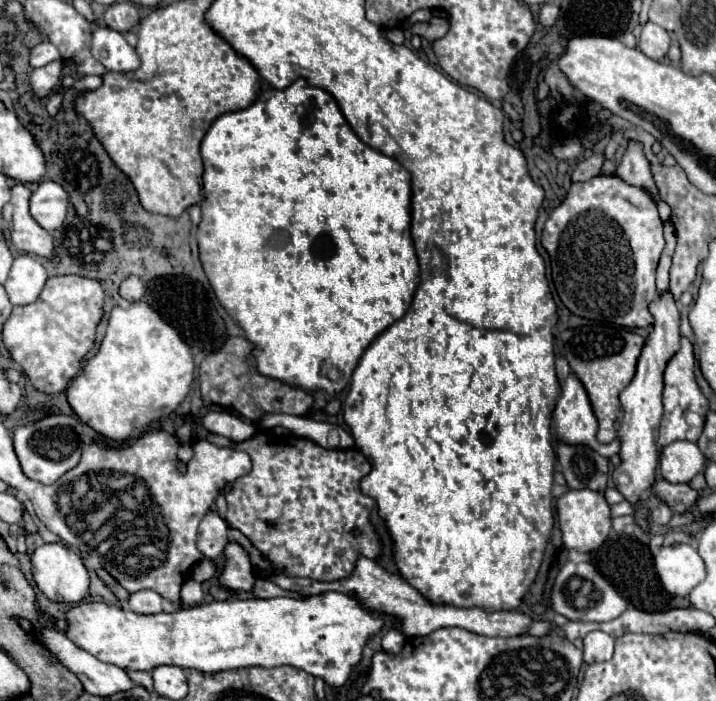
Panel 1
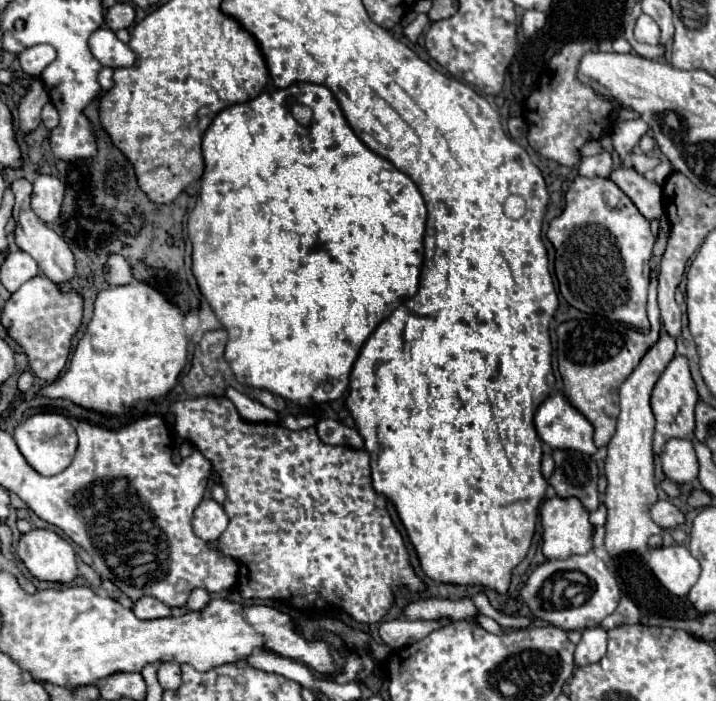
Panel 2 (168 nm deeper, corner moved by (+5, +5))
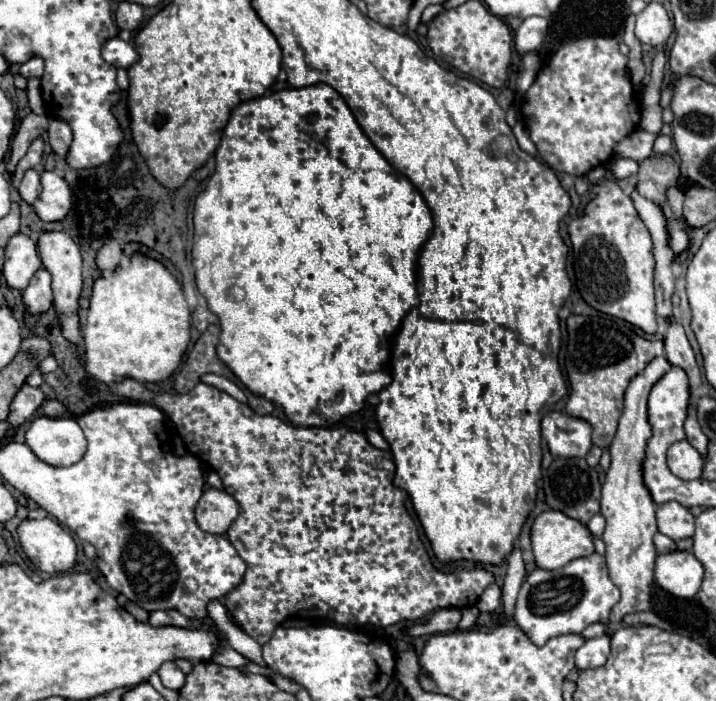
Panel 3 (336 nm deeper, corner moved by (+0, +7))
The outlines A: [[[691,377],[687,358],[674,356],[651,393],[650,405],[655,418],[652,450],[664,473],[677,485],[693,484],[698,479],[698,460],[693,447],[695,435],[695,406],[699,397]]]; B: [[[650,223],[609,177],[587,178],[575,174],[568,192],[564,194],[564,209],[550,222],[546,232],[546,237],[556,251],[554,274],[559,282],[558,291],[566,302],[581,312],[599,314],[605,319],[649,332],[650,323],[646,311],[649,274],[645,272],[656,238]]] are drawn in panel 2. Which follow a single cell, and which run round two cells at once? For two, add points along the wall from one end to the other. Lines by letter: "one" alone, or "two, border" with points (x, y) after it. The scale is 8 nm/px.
A: two, border (693, 441), (673, 437), (661, 448), (658, 457)
B: one

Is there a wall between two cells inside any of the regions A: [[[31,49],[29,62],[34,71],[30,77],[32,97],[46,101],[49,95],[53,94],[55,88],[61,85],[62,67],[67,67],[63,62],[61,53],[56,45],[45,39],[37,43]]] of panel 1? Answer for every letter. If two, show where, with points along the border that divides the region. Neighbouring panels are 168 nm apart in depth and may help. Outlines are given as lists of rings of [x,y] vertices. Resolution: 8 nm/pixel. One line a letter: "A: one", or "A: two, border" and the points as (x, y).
A: two, border (61, 58), (51, 60), (34, 68)

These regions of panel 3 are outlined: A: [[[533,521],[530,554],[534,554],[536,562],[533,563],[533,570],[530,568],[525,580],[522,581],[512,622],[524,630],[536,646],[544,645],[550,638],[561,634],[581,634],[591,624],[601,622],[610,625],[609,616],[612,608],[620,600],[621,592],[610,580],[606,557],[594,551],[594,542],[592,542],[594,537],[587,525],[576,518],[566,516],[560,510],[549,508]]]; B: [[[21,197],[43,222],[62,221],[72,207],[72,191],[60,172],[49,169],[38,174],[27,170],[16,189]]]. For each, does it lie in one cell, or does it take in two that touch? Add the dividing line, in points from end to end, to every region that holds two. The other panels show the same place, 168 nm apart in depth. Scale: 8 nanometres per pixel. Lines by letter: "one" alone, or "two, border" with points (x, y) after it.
A: two, border (594, 552), (571, 559), (563, 566), (555, 569), (544, 569), (536, 565), (534, 566)
B: two, border (40, 174), (40, 191), (31, 205)

